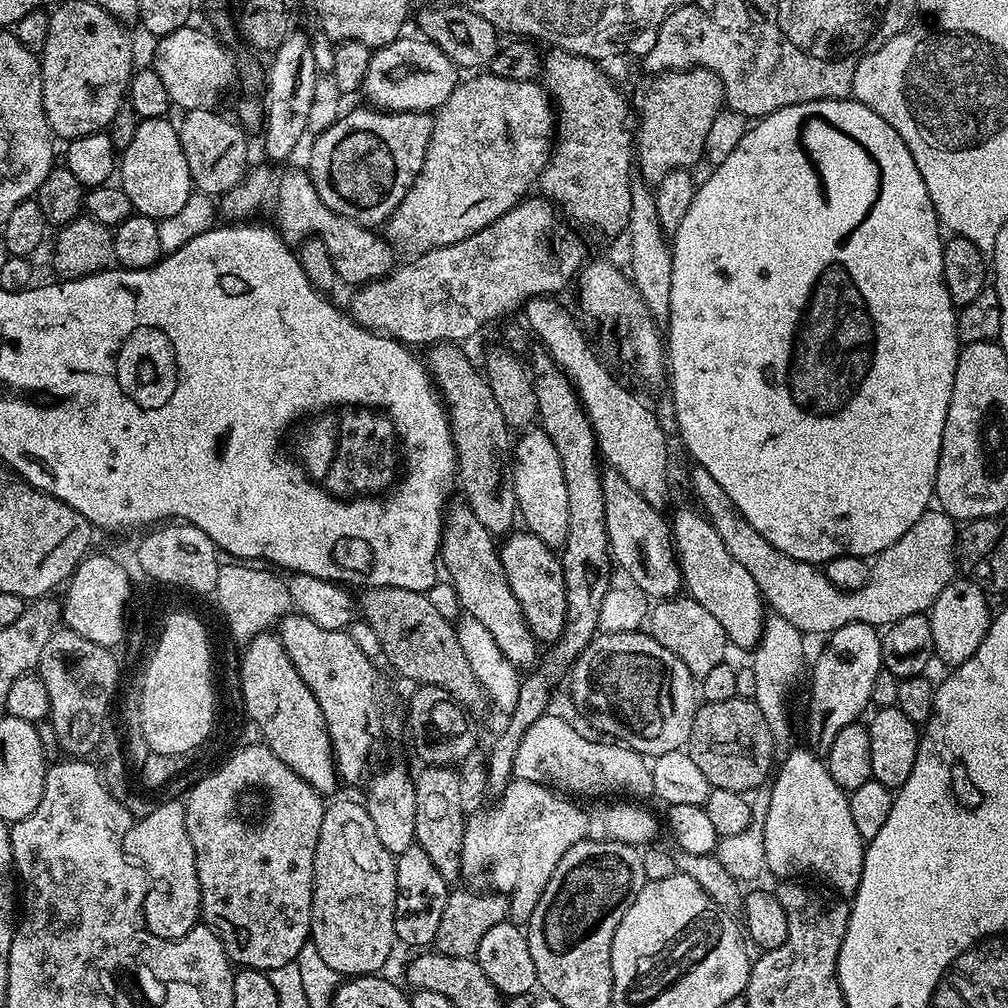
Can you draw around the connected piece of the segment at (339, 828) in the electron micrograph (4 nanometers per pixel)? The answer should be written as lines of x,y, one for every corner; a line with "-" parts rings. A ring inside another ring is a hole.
336,800
324,809
322,818
322,830
318,830
318,850
314,854
314,878
312,879
312,930
310,942
318,950
322,962
339,972
341,977
351,978
354,976
370,976
381,971
380,968
392,956
392,947
397,947
396,931
394,930
394,914
396,913
396,861
382,846
382,841
374,830
374,822
370,822
370,814
363,803
356,800

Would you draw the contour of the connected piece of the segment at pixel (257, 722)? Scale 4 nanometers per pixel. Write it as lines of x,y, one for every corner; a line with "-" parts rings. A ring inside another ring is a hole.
268,630
258,633
252,641
243,645
242,655
239,657
241,697
247,719
253,720
251,723
260,732
260,740
267,744
270,750
274,750
274,754
278,754
278,758
282,758
282,762
286,762
286,766
290,766
290,770
294,770
294,774
302,778
302,782
306,782
321,796
331,797
331,792
335,790
336,784
338,785
338,777
322,706
318,706
318,698
310,694
310,686
306,686
298,670
294,670
294,662
290,662
290,654
286,654
279,635
272,633
271,636
270,633
272,632

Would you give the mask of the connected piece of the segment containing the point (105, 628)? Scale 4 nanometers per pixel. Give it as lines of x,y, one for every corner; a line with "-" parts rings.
108,554
85,556
68,577
63,592
62,620
70,630
82,634
82,638
90,638
90,642
98,642
103,648
115,649
116,644
126,639
126,632
120,629
120,618
129,611
128,595
134,592
134,585
126,570

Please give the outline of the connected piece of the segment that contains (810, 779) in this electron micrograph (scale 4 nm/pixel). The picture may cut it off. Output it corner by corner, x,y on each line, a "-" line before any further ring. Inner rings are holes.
803,747
794,749
781,764
779,761
771,781
773,794
765,826
765,866
769,873
780,876
776,878
817,876
821,880
819,883
827,886
833,893
851,898
856,895
862,882
866,842
858,834
854,817
850,815
849,793
840,788
834,778
830,778
827,763
811,747

